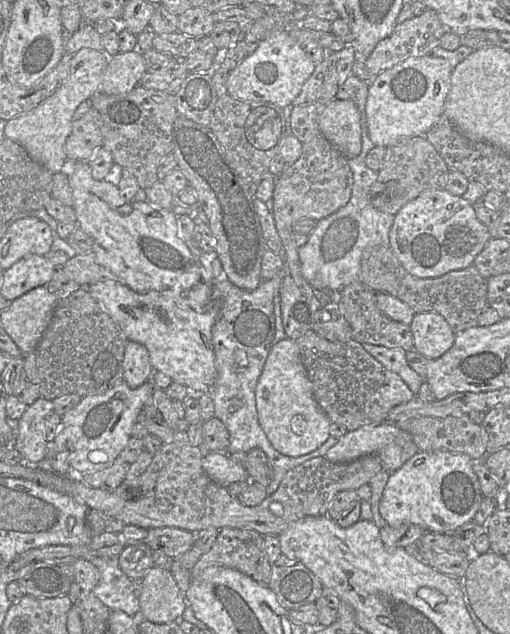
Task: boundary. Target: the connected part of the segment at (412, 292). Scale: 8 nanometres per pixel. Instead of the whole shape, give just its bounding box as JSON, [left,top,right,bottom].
[359,246,488,333]

